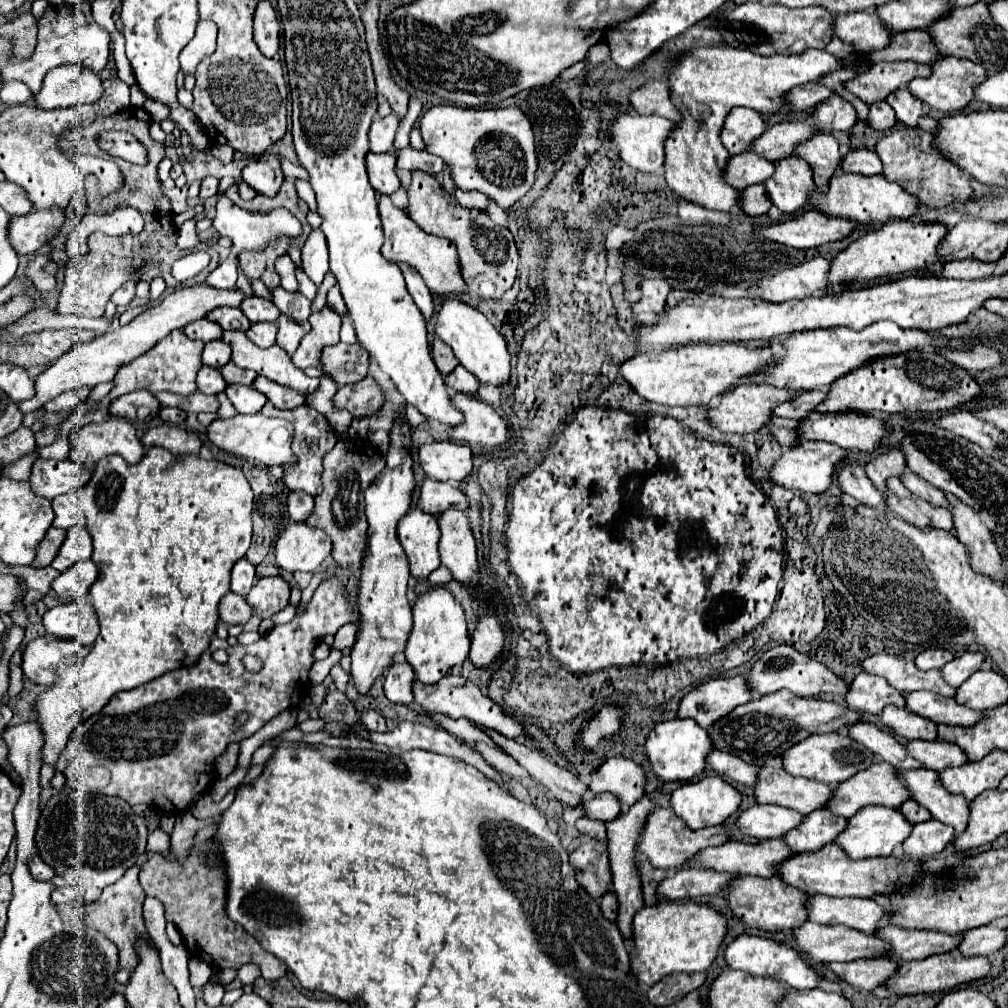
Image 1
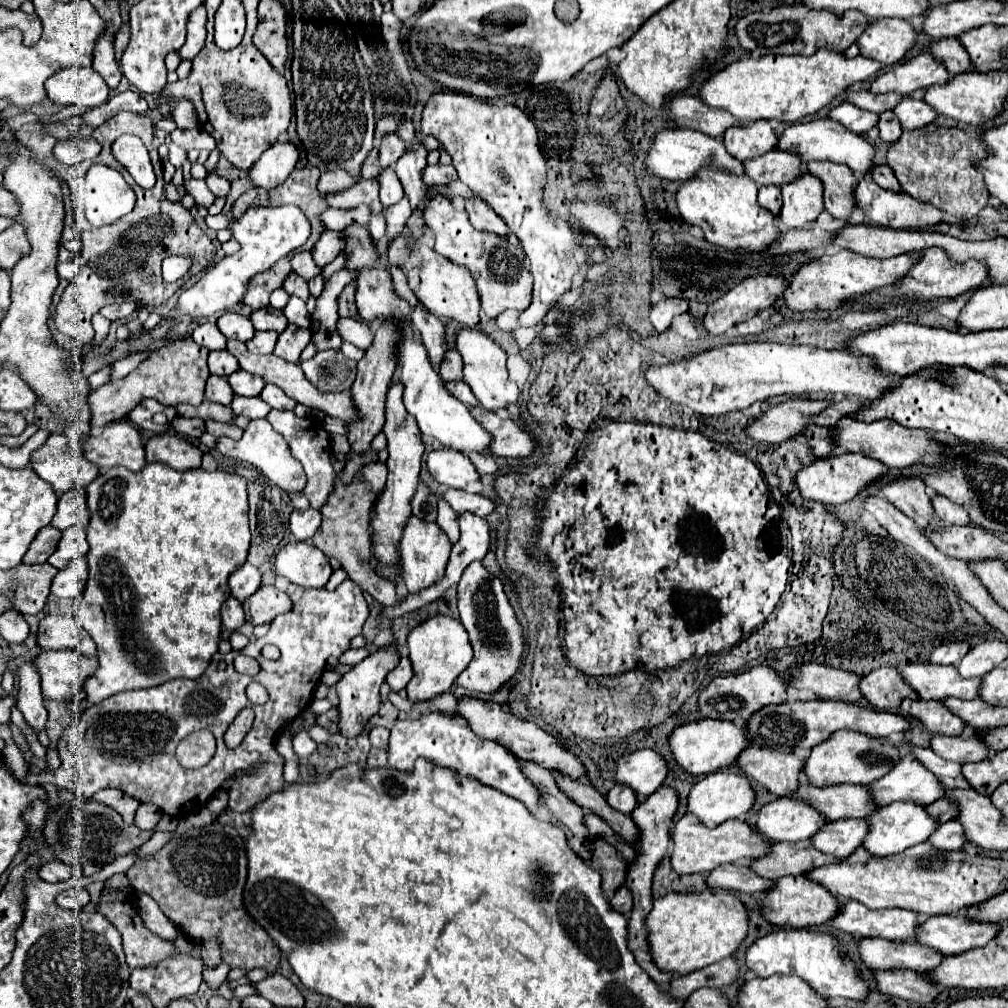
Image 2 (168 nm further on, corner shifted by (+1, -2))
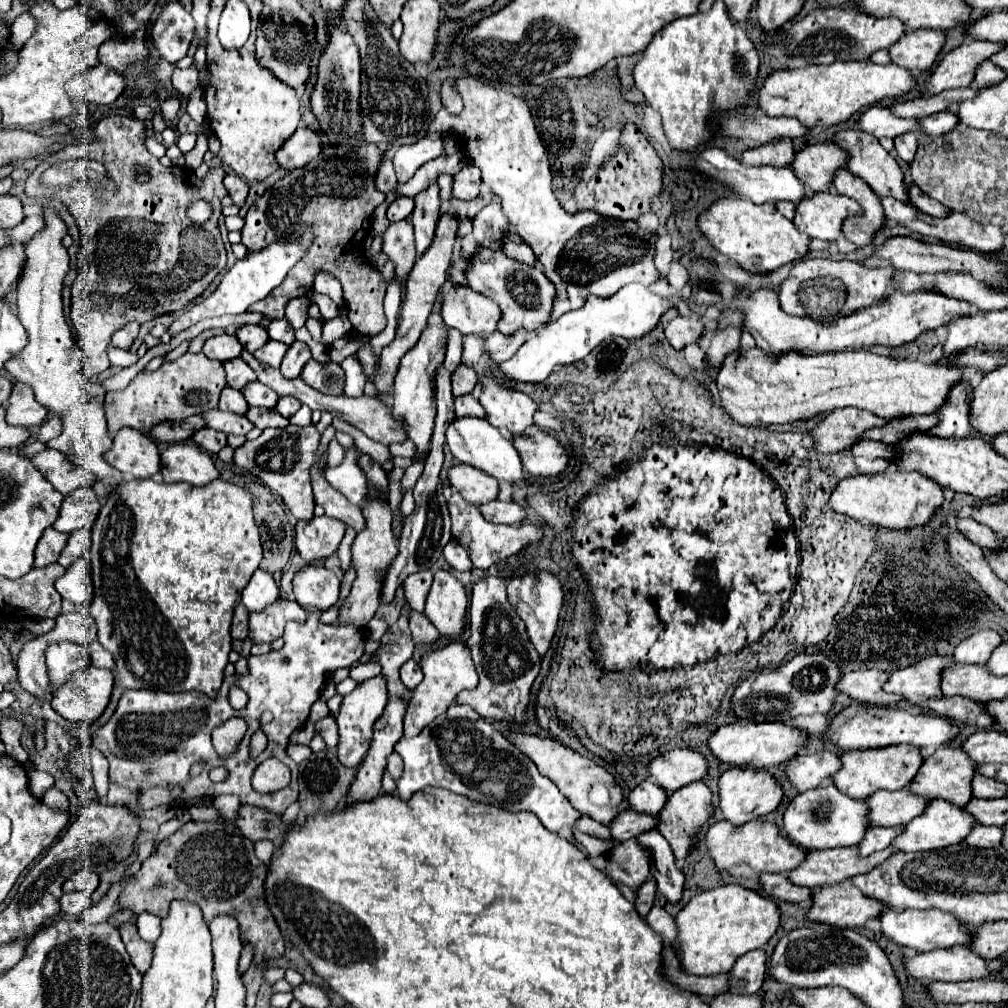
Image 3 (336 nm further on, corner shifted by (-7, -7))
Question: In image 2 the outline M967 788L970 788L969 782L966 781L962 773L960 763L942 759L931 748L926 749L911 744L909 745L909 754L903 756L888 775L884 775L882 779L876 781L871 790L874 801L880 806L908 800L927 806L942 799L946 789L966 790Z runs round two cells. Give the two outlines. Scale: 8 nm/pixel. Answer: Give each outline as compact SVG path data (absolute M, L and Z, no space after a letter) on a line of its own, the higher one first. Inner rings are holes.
M914 744L909 745L909 753L920 759L921 763L939 778L941 784L946 789L966 790L970 788L962 773L962 765L954 761L946 761L939 757L931 748L918 747Z
M907 754L893 769L871 787L874 801L880 806L912 800L929 805L944 797L946 787L915 755Z

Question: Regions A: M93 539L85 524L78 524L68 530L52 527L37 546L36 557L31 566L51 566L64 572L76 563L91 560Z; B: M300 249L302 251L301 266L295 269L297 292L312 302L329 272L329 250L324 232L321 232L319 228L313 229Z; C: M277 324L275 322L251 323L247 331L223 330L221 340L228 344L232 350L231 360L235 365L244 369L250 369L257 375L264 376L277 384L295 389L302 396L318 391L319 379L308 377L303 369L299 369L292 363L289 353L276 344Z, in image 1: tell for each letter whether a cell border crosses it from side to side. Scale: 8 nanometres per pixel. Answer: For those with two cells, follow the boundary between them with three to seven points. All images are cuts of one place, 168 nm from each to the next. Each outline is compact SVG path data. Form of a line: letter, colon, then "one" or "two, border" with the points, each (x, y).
A: two, border (67, 530), (65, 539), (51, 561), (51, 565)
B: two, border (301, 265), (305, 274), (318, 286)
C: two, border (245, 332), (251, 340), (262, 347), (275, 344)

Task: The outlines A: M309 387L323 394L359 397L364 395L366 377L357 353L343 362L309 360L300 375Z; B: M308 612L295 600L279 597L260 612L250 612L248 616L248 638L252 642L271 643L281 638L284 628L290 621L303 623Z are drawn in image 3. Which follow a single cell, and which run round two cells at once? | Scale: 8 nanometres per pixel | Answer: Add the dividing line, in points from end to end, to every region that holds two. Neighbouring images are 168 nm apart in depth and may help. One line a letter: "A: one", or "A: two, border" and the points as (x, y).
A: two, border (341, 363), (340, 365), (345, 376), (344, 394)
B: one

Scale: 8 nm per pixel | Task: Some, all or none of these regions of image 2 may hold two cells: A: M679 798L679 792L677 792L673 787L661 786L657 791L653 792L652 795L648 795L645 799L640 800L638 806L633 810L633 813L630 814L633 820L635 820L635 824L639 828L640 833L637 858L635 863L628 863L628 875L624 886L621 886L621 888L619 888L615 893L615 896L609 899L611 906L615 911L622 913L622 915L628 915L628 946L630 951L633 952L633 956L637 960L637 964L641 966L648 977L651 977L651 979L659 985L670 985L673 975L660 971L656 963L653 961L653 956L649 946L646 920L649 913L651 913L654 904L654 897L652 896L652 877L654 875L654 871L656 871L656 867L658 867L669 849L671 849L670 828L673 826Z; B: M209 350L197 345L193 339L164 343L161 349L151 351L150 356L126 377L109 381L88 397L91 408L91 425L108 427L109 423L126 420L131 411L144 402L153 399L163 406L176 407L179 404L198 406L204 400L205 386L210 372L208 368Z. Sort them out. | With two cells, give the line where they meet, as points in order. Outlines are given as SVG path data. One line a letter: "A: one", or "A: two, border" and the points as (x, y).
A: two, border (624, 886), (630, 890), (632, 895), (632, 908), (628, 915)
B: one

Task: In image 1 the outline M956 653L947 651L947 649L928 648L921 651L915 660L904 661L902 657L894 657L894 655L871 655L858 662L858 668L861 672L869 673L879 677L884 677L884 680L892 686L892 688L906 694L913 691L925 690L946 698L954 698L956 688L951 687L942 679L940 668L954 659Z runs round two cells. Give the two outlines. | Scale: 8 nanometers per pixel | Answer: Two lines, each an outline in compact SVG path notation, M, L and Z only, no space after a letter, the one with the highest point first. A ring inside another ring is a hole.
M928 648L921 651L914 662L916 668L921 669L921 671L929 671L932 669L939 670L945 663L952 661L955 656L956 653L947 651L947 649Z
M884 653L871 655L860 660L858 668L861 672L884 677L892 688L903 694L920 690L937 693L946 698L954 698L956 694L956 688L942 679L940 670L921 671L916 668L913 660L904 661L902 657Z

